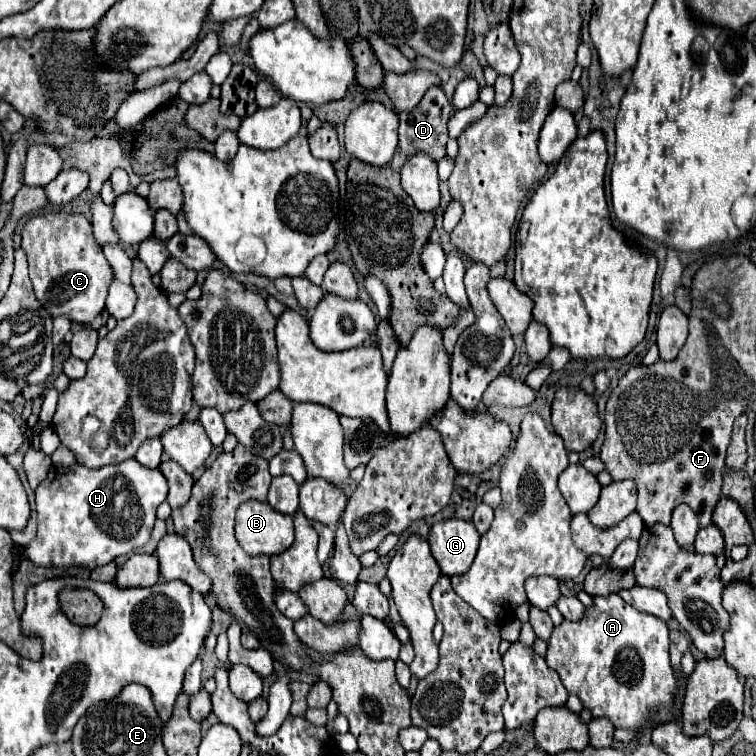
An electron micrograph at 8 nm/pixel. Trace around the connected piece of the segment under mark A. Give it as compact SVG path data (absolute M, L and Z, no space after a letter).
M610 593L608 597L594 597L594 605L586 609L584 619L572 623L564 621L554 627L548 639L546 661L552 669L558 671L562 685L580 697L586 709L592 711L594 717L608 715L614 727L636 727L652 707L664 705L672 701L672 693L676 687L670 657L668 657L668 625L656 615L646 615L636 607L628 605L618 593Z

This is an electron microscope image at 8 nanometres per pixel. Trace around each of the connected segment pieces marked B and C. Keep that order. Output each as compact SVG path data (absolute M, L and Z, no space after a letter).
M248 499L236 511L236 539L248 555L286 551L294 539L292 515L274 511L266 501Z
M52 211L26 221L22 247L30 263L30 279L42 307L52 315L68 315L72 321L90 325L102 311L112 281L112 267L94 241L92 223L84 215Z

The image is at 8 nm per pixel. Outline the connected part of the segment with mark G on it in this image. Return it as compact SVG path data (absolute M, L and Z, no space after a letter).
M444 519L430 527L428 543L442 573L452 577L470 569L478 551L480 535L472 521Z

